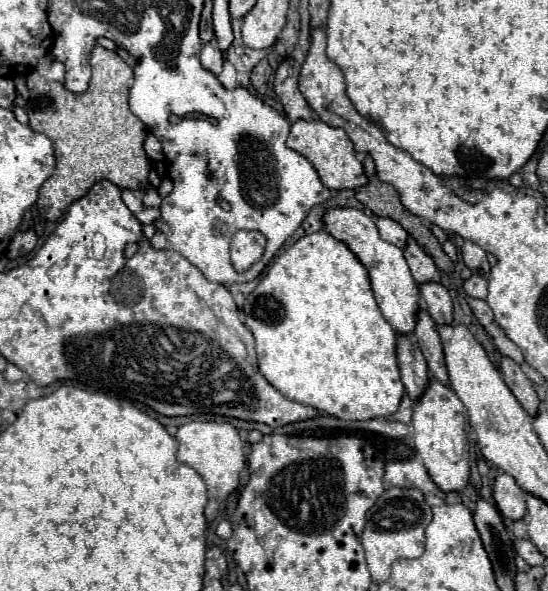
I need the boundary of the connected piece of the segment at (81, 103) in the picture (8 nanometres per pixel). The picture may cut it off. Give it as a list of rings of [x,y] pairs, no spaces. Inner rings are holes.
[[[100,45],[92,49],[90,61],[92,61],[94,79],[88,91],[80,95],[68,91],[62,83],[50,83],[42,77],[38,77],[36,81],[28,81],[30,99],[26,103],[26,113],[30,119],[30,127],[52,139],[56,151],[56,171],[44,181],[38,197],[38,213],[48,221],[57,221],[74,201],[84,197],[90,191],[90,187],[100,179],[108,179],[120,189],[132,189],[132,191],[144,189],[148,185],[152,159],[144,157],[144,149],[142,149],[146,137],[144,123],[128,109],[128,91],[134,81],[132,67],[122,57],[118,57],[112,51],[106,51]]]

